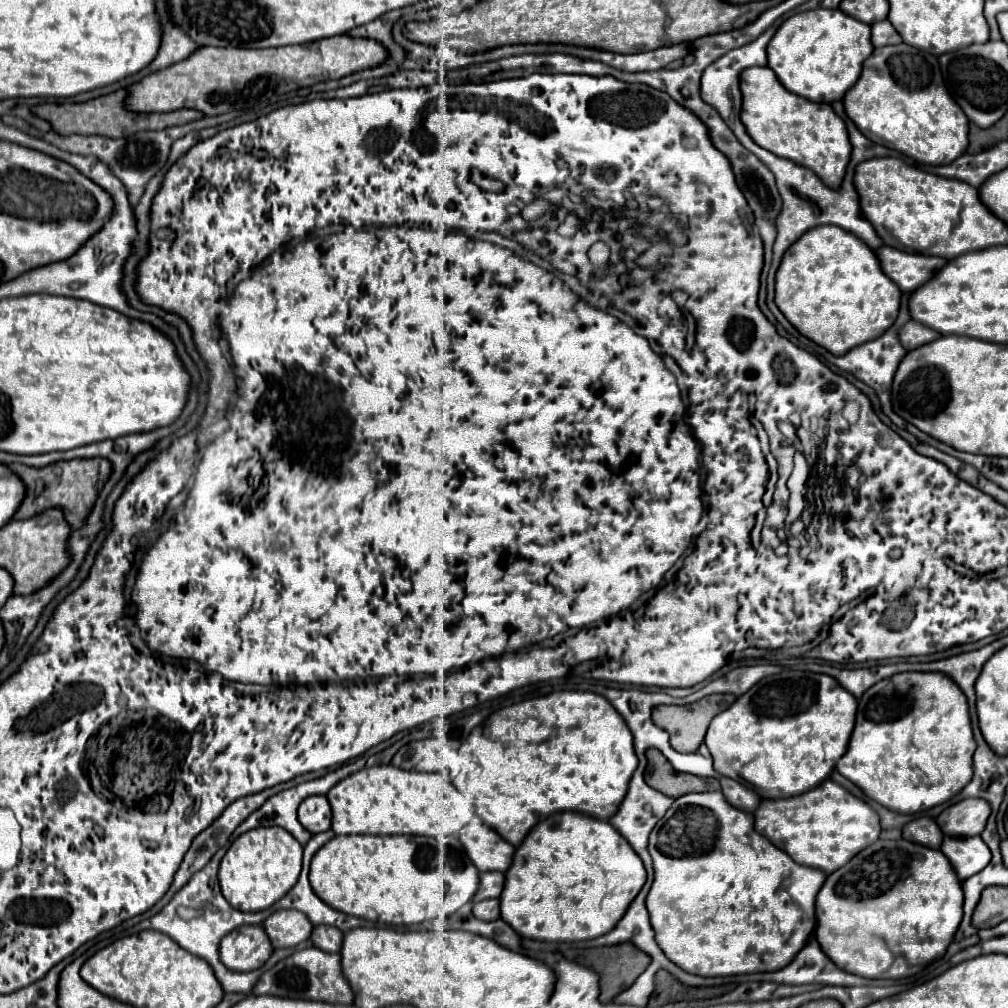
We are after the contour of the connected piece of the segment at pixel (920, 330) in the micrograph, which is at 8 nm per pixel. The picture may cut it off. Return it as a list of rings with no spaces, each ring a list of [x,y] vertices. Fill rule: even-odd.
[[[909,320],[909,322],[899,330],[899,336],[901,336],[899,340],[901,340],[901,344],[903,344],[905,350],[915,350],[915,348],[919,348],[919,346],[923,346],[923,344],[929,344],[929,342],[941,338],[933,328],[923,328],[921,324],[917,324],[917,322],[913,322],[913,320]]]

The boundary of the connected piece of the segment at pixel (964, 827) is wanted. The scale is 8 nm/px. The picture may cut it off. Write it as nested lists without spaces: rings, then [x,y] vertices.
[[[965,798],[945,808],[937,816],[937,822],[947,836],[977,836],[983,832],[989,814],[991,806],[987,800]]]

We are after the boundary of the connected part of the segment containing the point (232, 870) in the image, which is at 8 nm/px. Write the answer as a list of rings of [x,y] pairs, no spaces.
[[[253,828],[241,834],[219,866],[219,882],[225,900],[241,912],[267,910],[295,886],[301,872],[301,844],[283,828]]]

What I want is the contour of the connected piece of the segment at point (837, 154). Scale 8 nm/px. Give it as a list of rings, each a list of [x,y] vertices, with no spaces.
[[[747,68],[741,74],[741,122],[747,134],[769,152],[813,170],[827,186],[839,188],[851,160],[851,142],[845,122],[827,102],[811,102],[789,92],[769,68]]]

